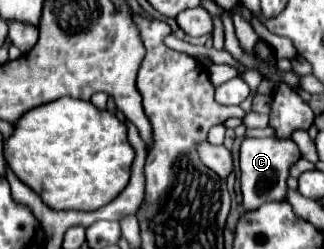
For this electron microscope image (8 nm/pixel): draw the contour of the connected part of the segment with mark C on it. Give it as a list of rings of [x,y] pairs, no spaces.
[[[245,138],[243,144],[241,144],[241,156],[239,156],[243,210],[255,210],[265,202],[283,202],[283,200],[287,200],[289,170],[299,158],[301,158],[299,146],[293,140]]]

